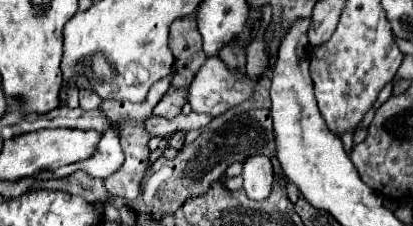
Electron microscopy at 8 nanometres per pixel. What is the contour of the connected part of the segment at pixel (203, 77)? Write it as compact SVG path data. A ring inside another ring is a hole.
M209 57L205 61L205 65L199 69L199 73L195 75L195 79L191 81L191 85L187 89L187 97L189 97L191 111L209 113L209 115L217 117L217 115L223 115L225 111L237 107L245 99L249 99L253 89L255 89L255 83L247 75L241 77L241 75L229 71L227 65L219 57Z

